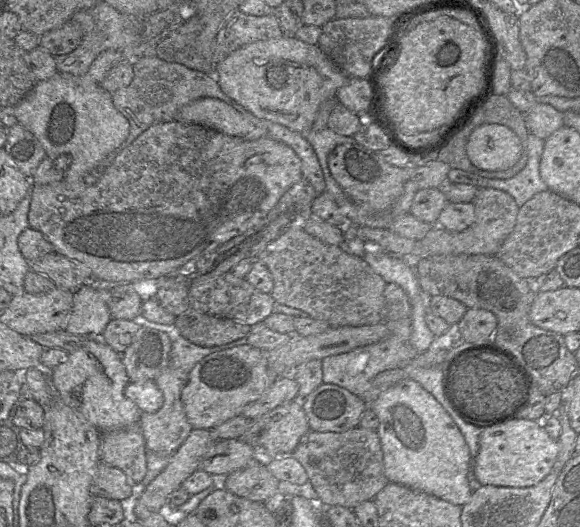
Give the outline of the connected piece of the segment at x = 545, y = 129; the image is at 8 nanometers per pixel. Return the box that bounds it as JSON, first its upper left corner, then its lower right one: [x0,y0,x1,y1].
[525,103,564,140]

